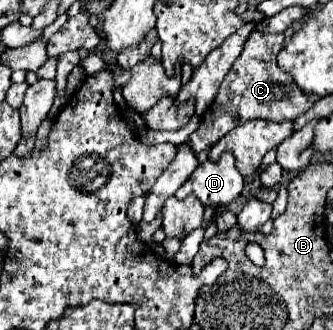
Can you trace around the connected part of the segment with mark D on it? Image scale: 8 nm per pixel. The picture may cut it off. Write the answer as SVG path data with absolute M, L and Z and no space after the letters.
M222 153L216 163L200 163L188 181L176 191L176 199L196 195L204 207L224 207L240 197L244 177L234 165L232 153Z

